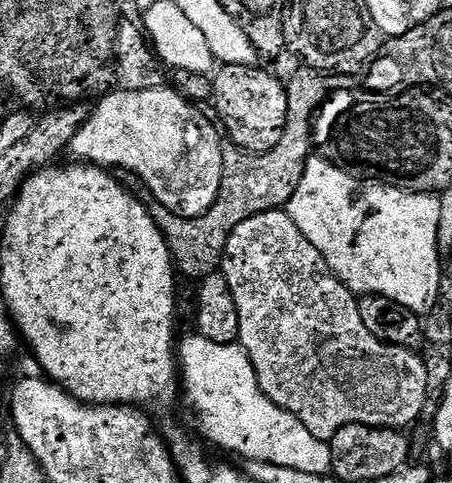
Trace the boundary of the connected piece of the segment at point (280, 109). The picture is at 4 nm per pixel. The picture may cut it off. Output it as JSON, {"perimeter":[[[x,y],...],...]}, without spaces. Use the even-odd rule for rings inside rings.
{"perimeter":[[[238,64],[218,67],[212,80],[213,100],[221,115],[224,135],[249,154],[264,154],[272,150],[283,138],[285,123],[289,121],[289,93],[286,85],[282,81],[280,84],[271,73],[264,72],[261,66]]]}

